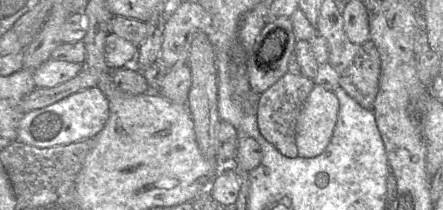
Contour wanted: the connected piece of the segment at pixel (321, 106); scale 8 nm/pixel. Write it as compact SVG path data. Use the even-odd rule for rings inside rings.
M314 85L296 122L298 156L313 158L324 151L331 140L338 112L339 101L334 91Z

